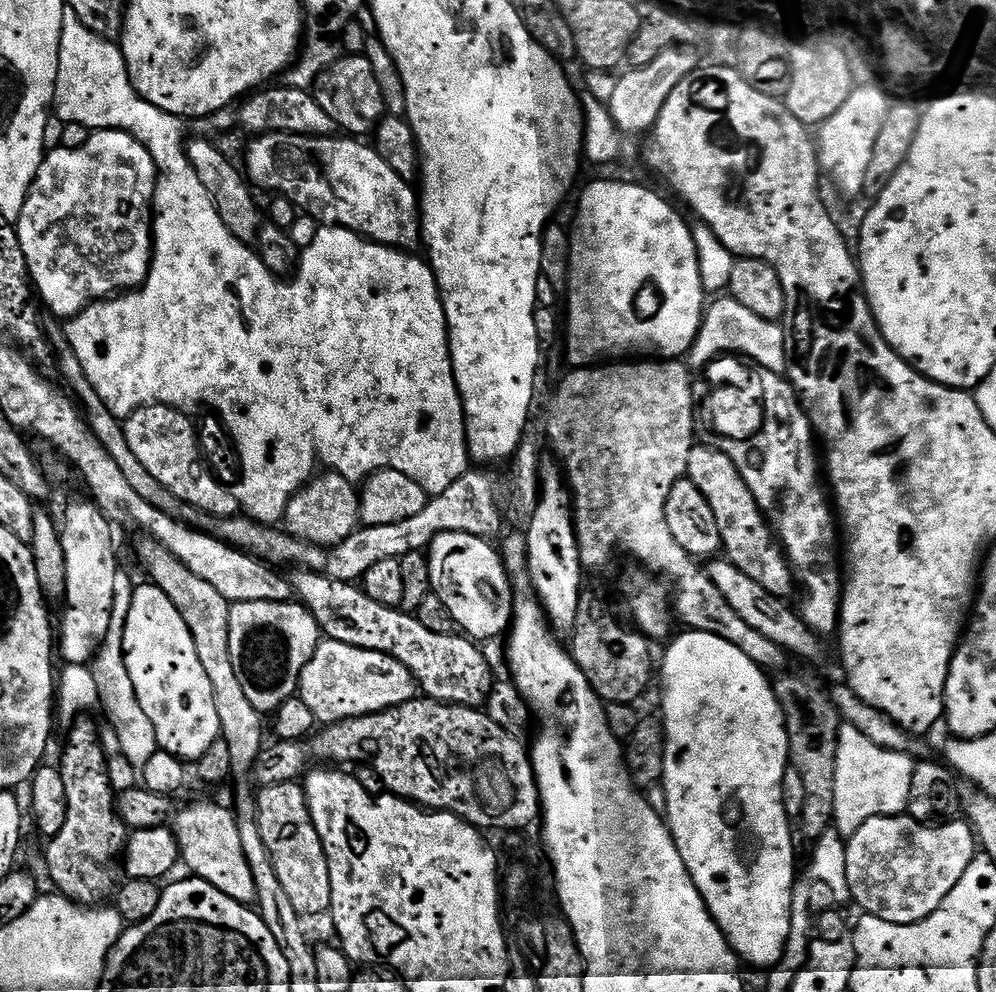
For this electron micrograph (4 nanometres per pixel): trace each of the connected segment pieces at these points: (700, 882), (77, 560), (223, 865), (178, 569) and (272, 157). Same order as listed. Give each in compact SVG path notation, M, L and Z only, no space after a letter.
M681 631L681 636L671 637L672 645L664 652L664 665L658 668L658 684L664 687L664 779L662 781L666 802L666 823L674 842L678 846L678 854L682 854L682 862L686 862L686 870L698 886L702 898L708 907L708 913L724 932L728 945L745 965L753 964L756 968L770 970L782 958L786 950L786 942L790 938L790 922L792 921L792 894L798 887L796 881L796 848L792 845L792 828L790 818L782 802L782 778L790 766L788 759L788 731L784 721L784 708L776 696L773 681L768 681L769 673L760 668L738 646L726 642L726 638L718 638L718 634Z
M72 497L66 508L66 512L64 514L64 522L61 529L61 540L64 544L64 551L68 555L68 568L67 568L67 590L64 595L65 602L68 602L68 608L64 614L64 620L62 622L62 640L60 642L59 639L59 647L60 644L62 646L62 654L65 658L64 662L68 664L88 664L94 657L96 652L99 651L101 645L105 640L106 634L109 633L110 628L110 618L113 616L113 602L114 602L114 585L117 582L117 578L120 575L120 569L118 569L118 558L116 556L116 548L114 546L114 526L110 520L108 520L100 511L99 508L91 501L88 501L85 497Z
M188 804L180 813L175 813L174 831L180 847L180 859L195 879L210 882L210 886L222 890L222 894L240 904L252 906L257 903L254 874L250 872L250 862L246 862L242 838L238 838L237 817L233 809L228 808L220 804Z
M144 538L136 544L136 556L144 563L148 571L147 579L157 584L178 606L178 614L182 614L182 622L190 626L190 634L194 638L194 650L198 650L198 658L202 661L202 670L206 670L206 678L210 678L210 686L214 686L214 706L218 709L220 734L230 746L233 773L238 777L253 771L256 759L266 747L264 740L265 717L246 698L238 683L238 674L234 674L234 662L230 662L230 602L222 598L206 578L194 574L180 559L155 538Z
M265 134L255 137L248 148L246 176L257 189L265 188L268 194L290 198L301 213L324 226L339 226L357 232L365 240L386 244L390 248L412 250L422 240L418 192L411 183L403 180L381 157L375 147L368 148L356 138L313 138L307 134Z

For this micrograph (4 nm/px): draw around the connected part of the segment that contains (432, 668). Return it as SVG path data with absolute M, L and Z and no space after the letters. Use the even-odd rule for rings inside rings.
M293 572L296 572L290 576L293 593L316 619L327 639L398 658L402 666L412 671L419 691L429 700L461 704L467 708L487 705L494 669L469 637L463 634L434 634L434 630L426 630L415 615L400 608L382 606L382 602L374 602L363 587L347 580L333 580L323 572Z

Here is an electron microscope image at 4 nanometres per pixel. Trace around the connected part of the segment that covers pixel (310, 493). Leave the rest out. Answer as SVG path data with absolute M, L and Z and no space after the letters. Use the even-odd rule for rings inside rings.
M331 470L313 475L312 479L300 491L290 498L284 511L283 527L291 536L299 540L308 540L312 544L331 546L341 544L355 532L361 523L360 492L353 481L342 478L339 472Z

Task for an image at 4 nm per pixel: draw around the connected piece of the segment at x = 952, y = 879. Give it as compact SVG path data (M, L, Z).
M907 814L870 818L853 836L847 837L846 878L848 892L870 916L895 924L913 924L924 920L942 906L946 894L958 886L958 878L966 874L966 866L978 855L978 841L972 825L960 818L947 822L914 820Z

